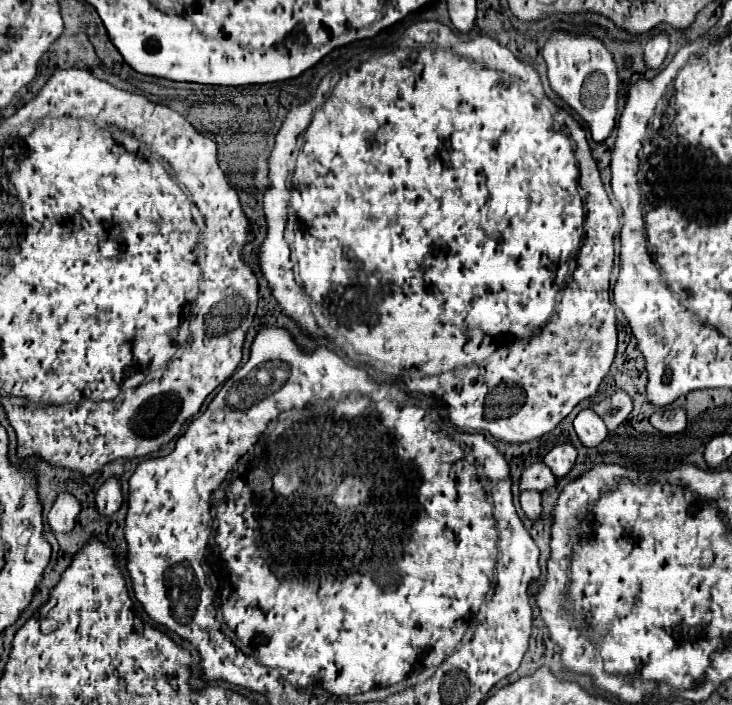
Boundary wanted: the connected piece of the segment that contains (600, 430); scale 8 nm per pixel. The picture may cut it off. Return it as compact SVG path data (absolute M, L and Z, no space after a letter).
M582 410L576 418L574 418L574 430L578 434L578 440L586 446L586 448L596 448L606 436L606 424L600 420L600 416L596 416L594 410Z

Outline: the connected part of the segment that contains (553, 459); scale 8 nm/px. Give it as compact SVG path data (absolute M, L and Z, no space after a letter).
M560 444L554 446L546 456L544 456L544 464L552 470L552 474L556 478L564 478L572 466L576 462L576 448L572 444Z

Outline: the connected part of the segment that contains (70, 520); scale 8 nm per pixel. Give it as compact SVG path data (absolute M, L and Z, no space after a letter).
M64 492L56 498L52 510L48 512L48 526L52 528L52 532L62 532L62 534L70 532L74 528L78 512L80 512L80 502L72 494Z

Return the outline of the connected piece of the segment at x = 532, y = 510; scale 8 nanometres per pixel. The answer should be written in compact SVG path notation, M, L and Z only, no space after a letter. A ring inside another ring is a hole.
M524 490L520 494L520 506L524 510L524 514L530 518L530 520L540 520L542 516L542 500L540 500L540 492L536 490Z

